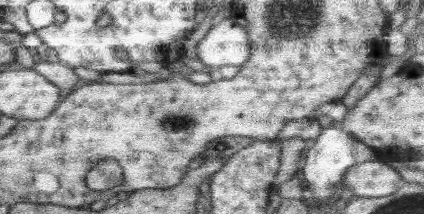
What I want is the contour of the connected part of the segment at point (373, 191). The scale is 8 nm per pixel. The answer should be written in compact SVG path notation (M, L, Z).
M377 159L352 166L339 184L343 186L337 187L335 198L343 188L349 188L358 197L381 197L400 189L404 181L397 170Z

